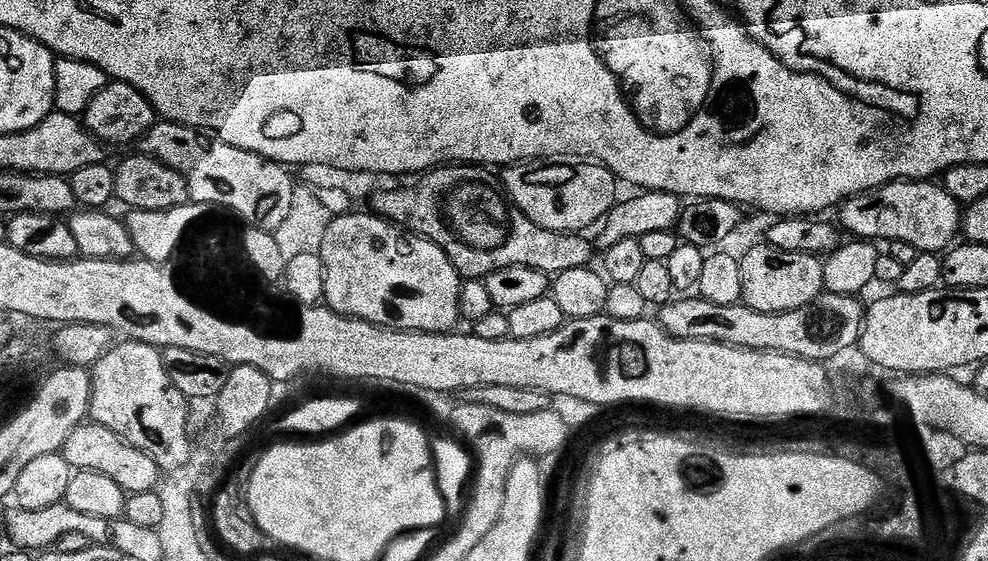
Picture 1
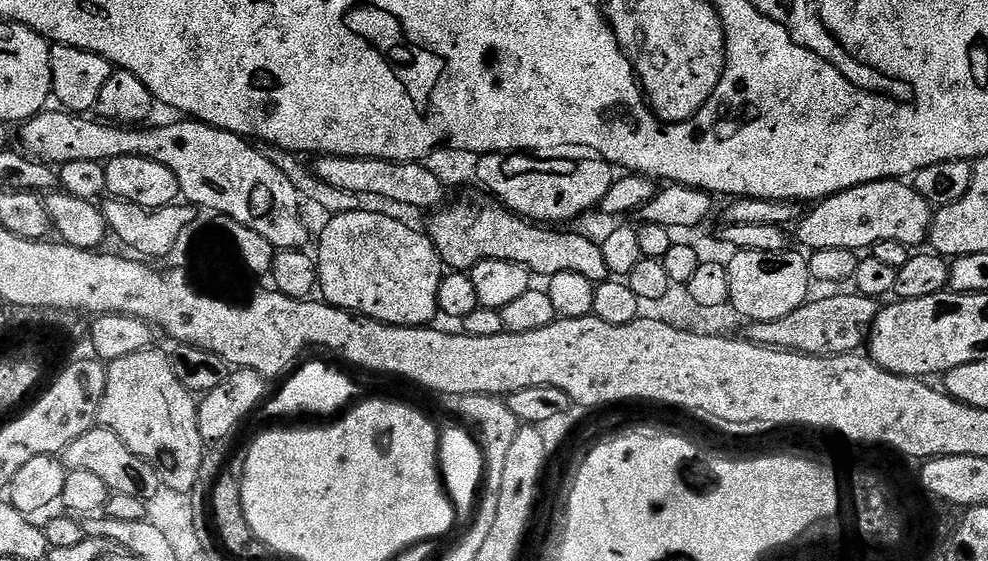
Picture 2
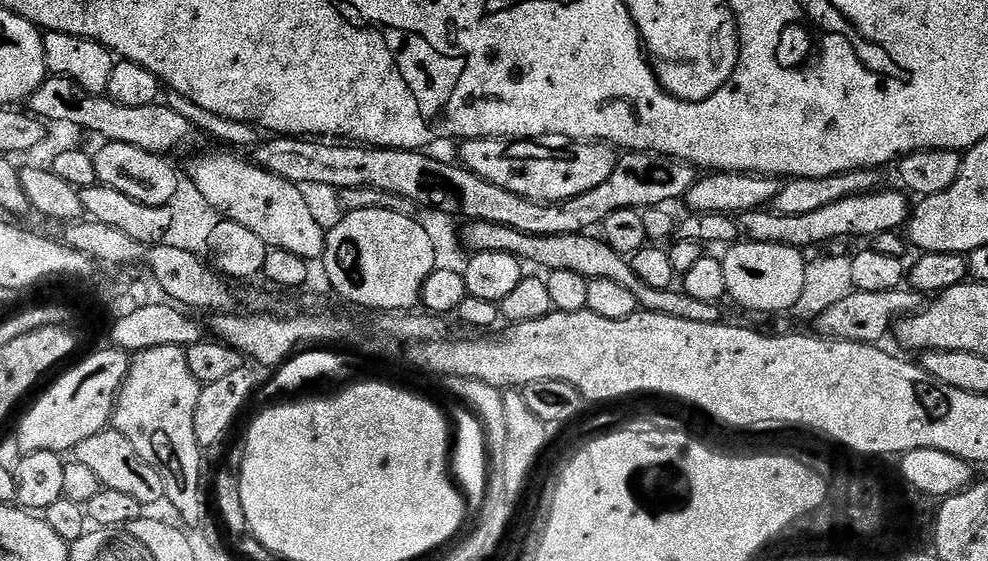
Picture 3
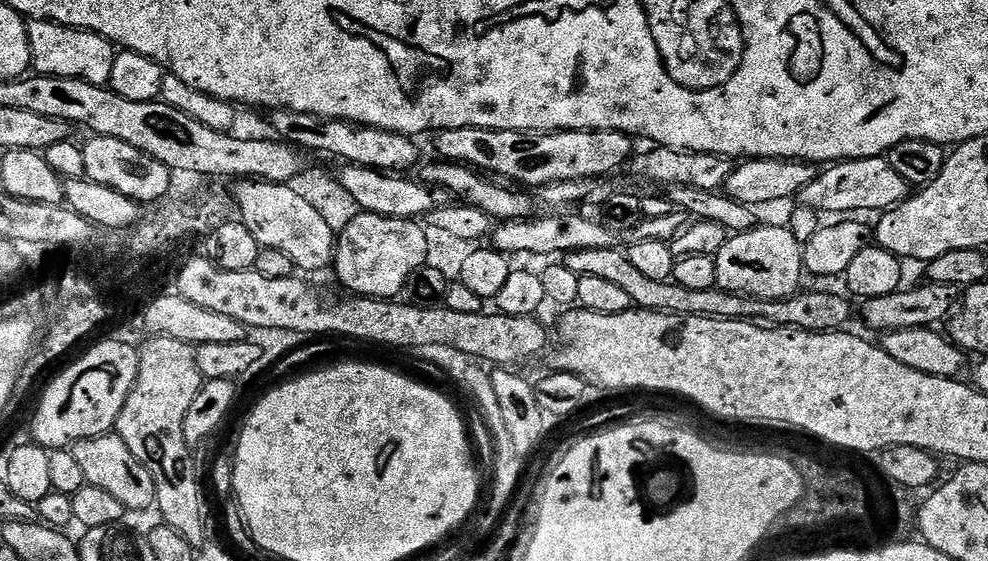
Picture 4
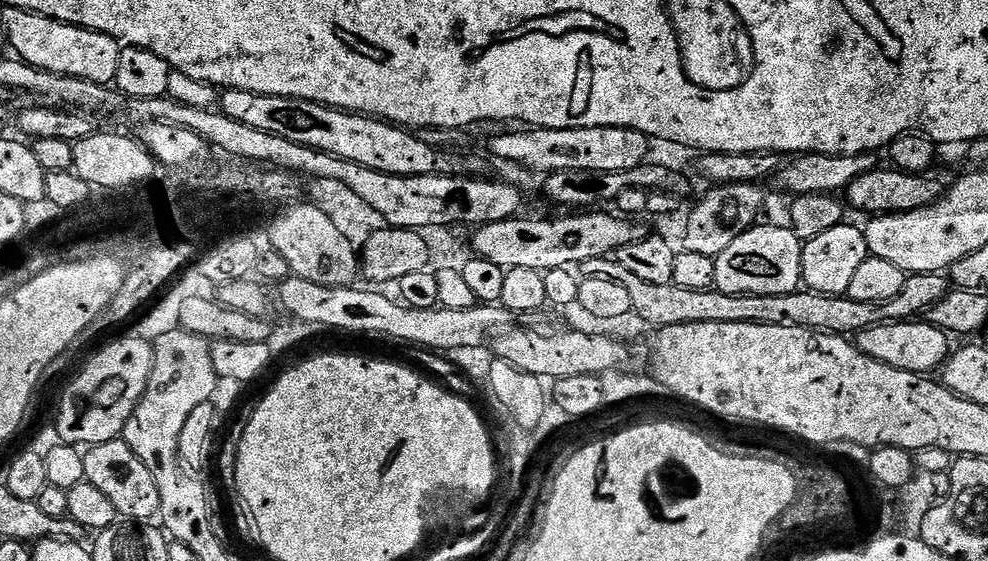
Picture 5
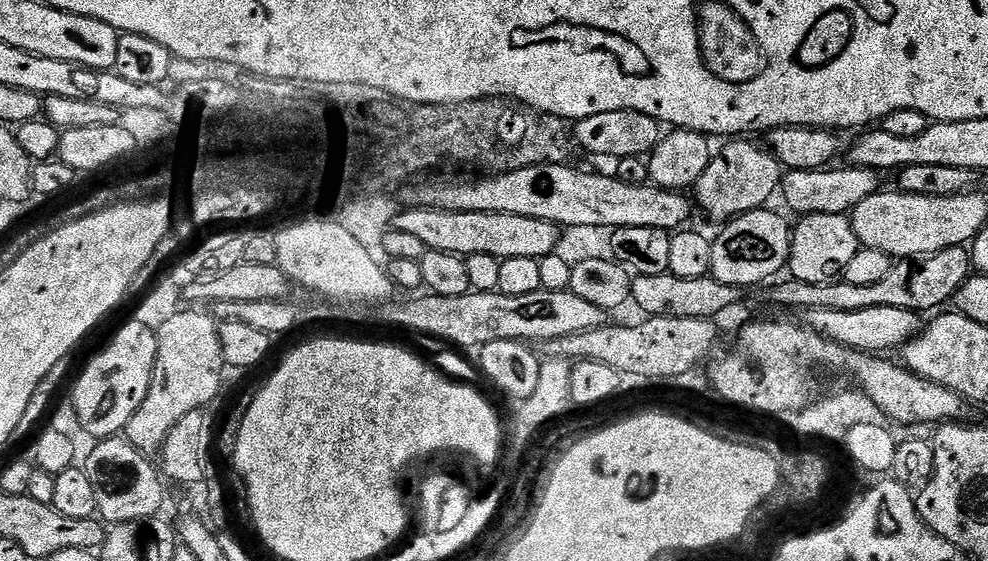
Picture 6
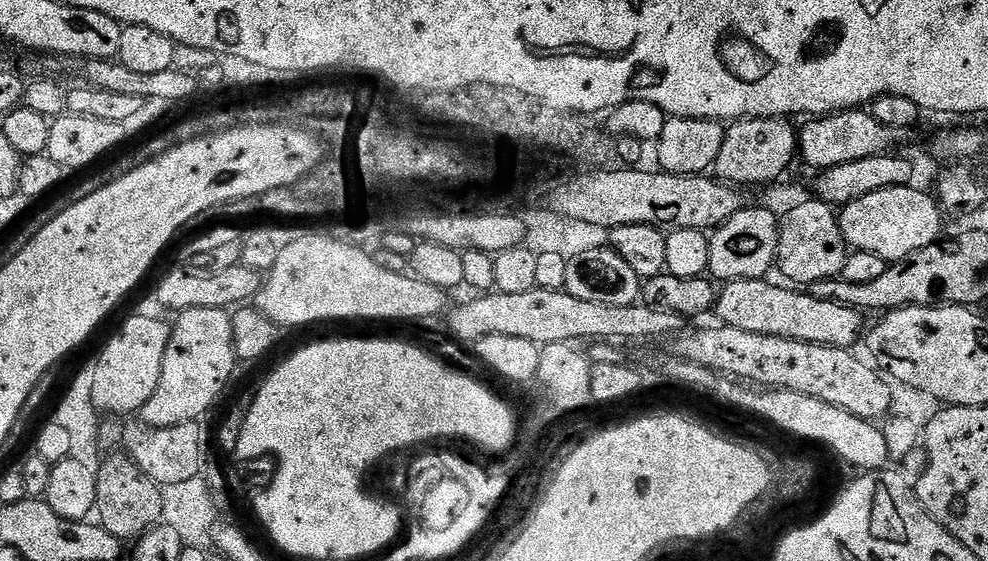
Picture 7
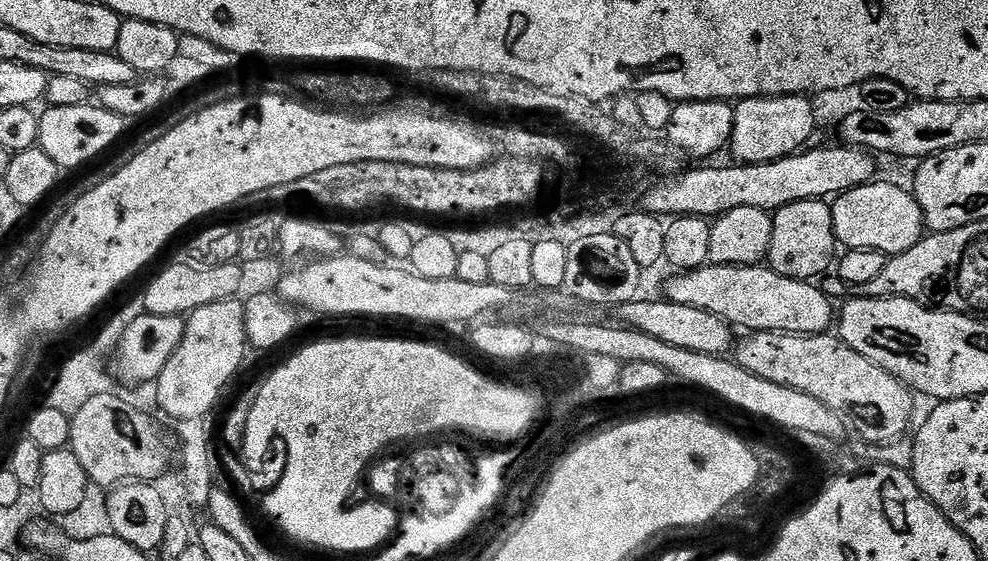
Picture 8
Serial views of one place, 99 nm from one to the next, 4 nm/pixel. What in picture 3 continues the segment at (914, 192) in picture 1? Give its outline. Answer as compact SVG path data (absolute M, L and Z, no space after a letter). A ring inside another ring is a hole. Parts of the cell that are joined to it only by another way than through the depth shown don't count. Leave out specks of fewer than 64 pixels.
M877 190L868 192L865 196L842 198L842 202L822 206L821 209L814 210L813 213L802 214L801 217L778 215L770 210L763 209L744 212L738 218L738 225L741 233L751 243L788 245L791 248L801 250L810 246L821 247L834 241L847 239L848 236L873 238L883 232L895 232L903 229L907 225L910 215L909 197L903 191L884 191Z

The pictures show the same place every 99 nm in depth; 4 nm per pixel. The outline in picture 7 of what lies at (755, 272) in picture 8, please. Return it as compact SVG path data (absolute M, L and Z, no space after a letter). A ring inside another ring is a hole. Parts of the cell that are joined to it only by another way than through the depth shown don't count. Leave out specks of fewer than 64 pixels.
M768 278L727 281L716 297L714 312L720 315L719 323L729 324L738 330L750 330L750 334L766 334L835 348L851 349L852 343L861 339L866 328L866 316L859 308L826 302L792 286L779 288L770 281Z

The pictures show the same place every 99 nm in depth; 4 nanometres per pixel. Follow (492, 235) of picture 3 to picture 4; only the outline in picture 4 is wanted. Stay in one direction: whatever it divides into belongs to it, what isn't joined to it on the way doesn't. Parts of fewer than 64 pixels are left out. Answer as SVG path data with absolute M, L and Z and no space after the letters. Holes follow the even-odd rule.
M616 246L600 249L578 250L567 252L562 262L578 277L602 278L605 282L614 282L620 289L630 294L633 305L644 308L649 314L669 312L672 316L705 316L715 320L750 320L753 324L765 328L797 328L803 332L835 332L843 329L844 324L852 316L851 299L844 300L843 295L832 291L801 291L785 300L757 300L755 296L741 296L739 292L722 292L714 287L710 290L686 290L686 286L678 286L672 280L654 282L654 278L646 278L630 263L630 258Z

